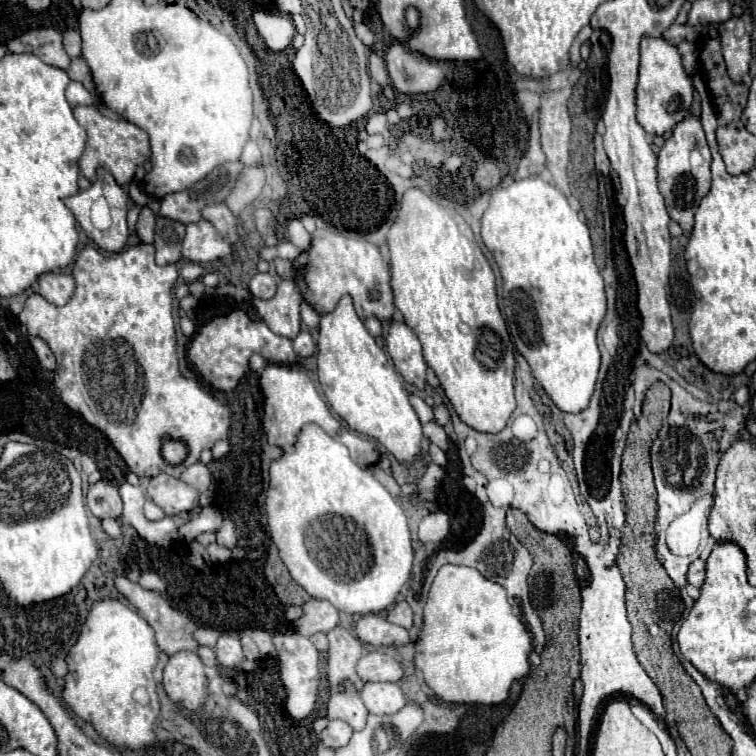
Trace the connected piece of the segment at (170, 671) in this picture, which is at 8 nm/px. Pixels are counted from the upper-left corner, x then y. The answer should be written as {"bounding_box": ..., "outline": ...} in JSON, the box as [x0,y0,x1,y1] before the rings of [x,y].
{"bounding_box":[163,652,207,710],"outline":[[[177,652],[169,656],[163,672],[167,694],[187,710],[197,710],[207,700],[205,666],[195,652]]]}

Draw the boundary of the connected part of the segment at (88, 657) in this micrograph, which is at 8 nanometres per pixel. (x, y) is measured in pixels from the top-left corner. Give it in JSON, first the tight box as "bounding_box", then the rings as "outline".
{"bounding_box":[61,600,161,750],"outline":[[[119,600],[95,602],[65,662],[69,672],[61,696],[101,738],[121,750],[141,750],[155,742],[153,724],[161,710],[153,680],[157,644],[151,626],[135,610]]]}

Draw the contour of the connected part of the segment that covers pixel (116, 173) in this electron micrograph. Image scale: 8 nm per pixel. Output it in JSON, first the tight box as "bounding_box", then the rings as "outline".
{"bounding_box":[73,106,151,186],"outline":[[[77,106],[73,112],[75,112],[77,122],[85,128],[85,132],[89,136],[85,152],[83,152],[81,160],[79,160],[81,174],[87,180],[93,182],[95,180],[95,170],[105,164],[105,170],[113,174],[113,178],[115,178],[115,182],[119,186],[131,182],[137,166],[143,166],[151,158],[151,148],[149,148],[149,136],[147,136],[147,132],[141,130],[139,126],[131,124],[131,122],[113,120],[113,118],[101,116],[101,112],[95,110],[93,106]]]}

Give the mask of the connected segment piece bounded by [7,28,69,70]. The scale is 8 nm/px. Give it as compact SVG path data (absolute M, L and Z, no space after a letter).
M37 28L7 42L9 52L31 52L57 68L69 68L69 56L63 50L61 34L55 28Z

